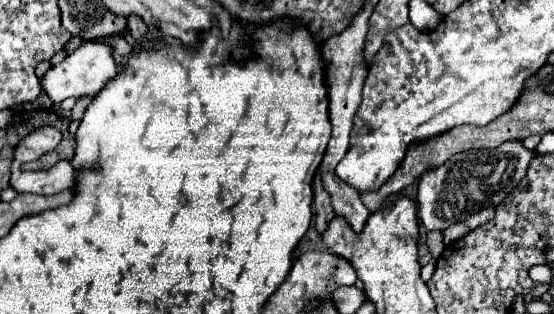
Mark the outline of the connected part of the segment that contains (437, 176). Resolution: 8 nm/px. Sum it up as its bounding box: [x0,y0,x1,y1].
[419,141,533,231]

